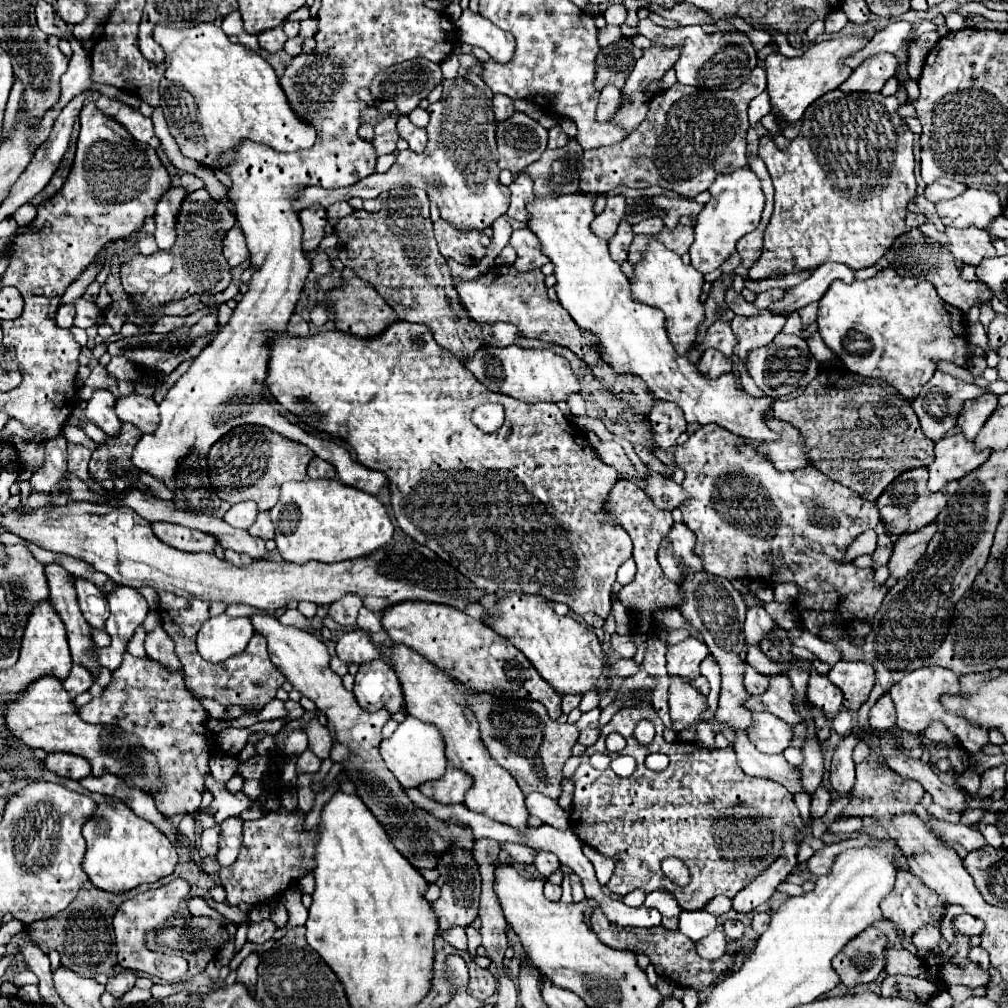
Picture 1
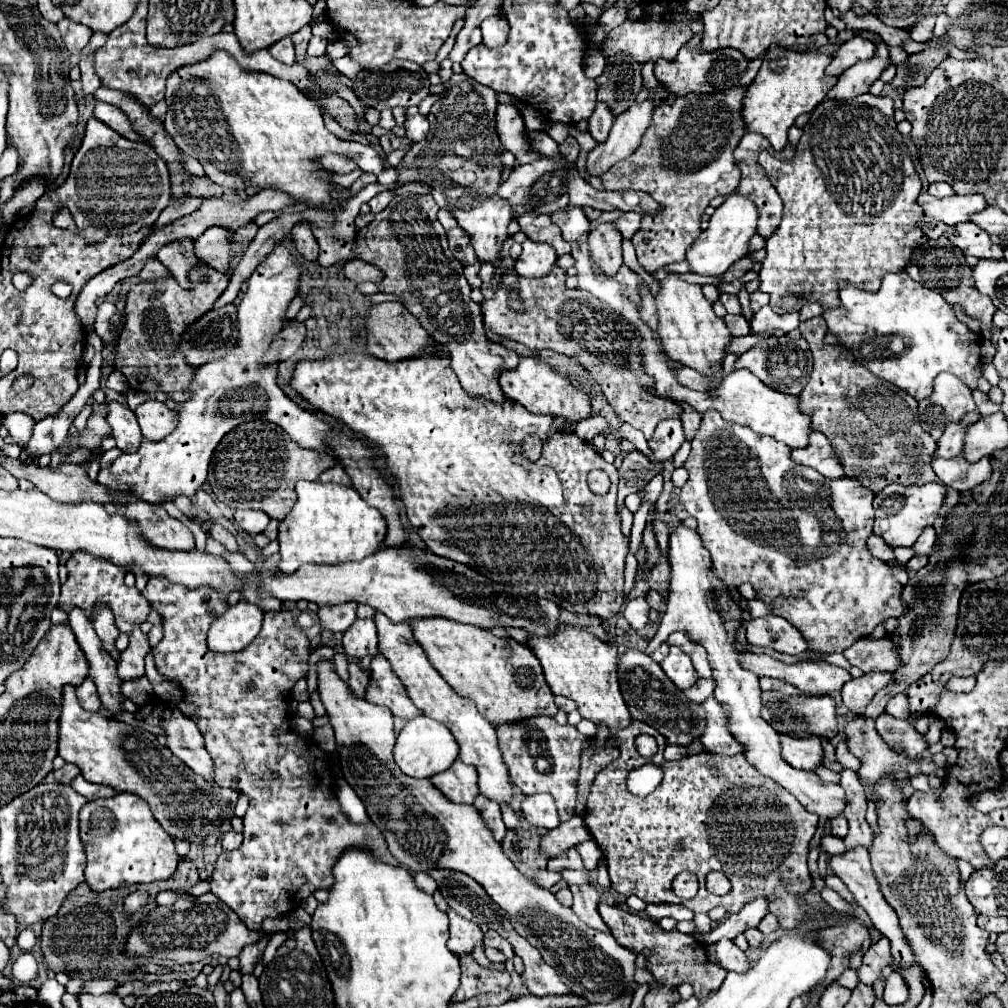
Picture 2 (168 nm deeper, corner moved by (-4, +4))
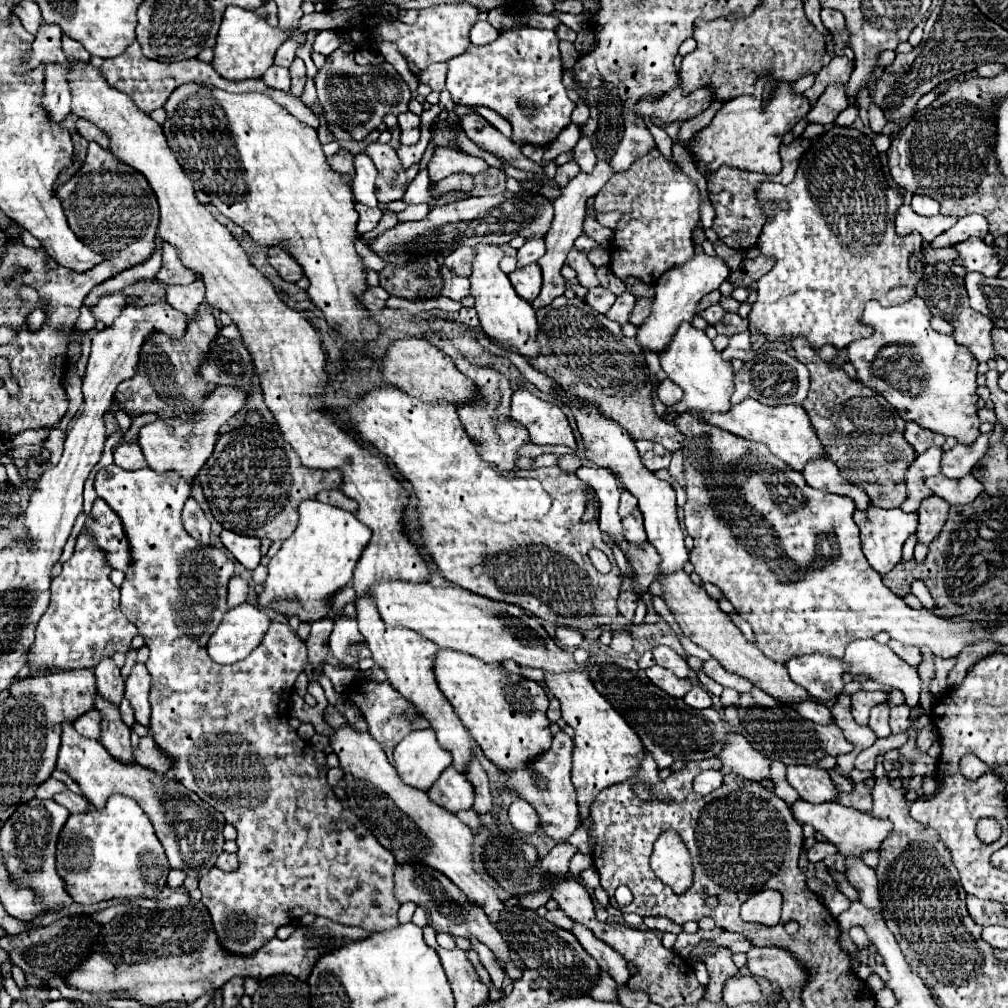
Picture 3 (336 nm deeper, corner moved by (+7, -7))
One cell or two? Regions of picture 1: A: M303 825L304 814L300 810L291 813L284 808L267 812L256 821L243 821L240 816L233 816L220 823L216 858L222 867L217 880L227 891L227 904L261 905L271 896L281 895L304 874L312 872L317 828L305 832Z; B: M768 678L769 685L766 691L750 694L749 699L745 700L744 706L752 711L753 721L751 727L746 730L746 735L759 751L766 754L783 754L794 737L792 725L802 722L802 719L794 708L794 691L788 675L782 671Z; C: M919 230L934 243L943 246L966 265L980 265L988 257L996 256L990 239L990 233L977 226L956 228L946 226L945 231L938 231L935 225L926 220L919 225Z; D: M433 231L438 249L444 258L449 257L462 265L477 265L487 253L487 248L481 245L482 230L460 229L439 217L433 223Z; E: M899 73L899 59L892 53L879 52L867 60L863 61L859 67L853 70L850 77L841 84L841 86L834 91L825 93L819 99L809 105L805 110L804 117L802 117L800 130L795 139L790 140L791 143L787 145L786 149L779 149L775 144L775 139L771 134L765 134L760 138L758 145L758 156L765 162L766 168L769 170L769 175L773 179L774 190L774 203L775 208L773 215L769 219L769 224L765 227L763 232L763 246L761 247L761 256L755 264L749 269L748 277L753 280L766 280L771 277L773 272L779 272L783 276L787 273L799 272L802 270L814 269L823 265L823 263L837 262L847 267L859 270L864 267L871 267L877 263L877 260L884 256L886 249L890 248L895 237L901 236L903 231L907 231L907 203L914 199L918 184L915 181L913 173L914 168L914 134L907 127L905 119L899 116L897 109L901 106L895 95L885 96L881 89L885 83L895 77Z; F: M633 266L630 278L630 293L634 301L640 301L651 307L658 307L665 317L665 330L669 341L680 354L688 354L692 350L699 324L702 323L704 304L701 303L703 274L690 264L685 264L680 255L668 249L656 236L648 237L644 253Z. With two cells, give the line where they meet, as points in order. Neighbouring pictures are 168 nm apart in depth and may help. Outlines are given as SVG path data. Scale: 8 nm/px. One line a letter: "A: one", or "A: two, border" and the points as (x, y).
A: two, border (244, 821), (242, 823), (242, 837), (238, 854), (231, 864), (222, 867)
B: two, border (752, 711), (765, 710), (771, 712), (791, 726)
C: one
D: one
E: two, border (838, 88), (845, 91), (880, 92)
F: one

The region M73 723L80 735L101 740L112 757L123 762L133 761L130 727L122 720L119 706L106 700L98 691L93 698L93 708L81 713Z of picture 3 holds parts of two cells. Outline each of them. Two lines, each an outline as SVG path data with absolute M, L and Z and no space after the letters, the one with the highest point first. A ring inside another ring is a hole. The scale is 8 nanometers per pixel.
M96 691L93 707L98 710L101 717L99 740L101 740L102 746L112 757L117 757L117 760L133 761L133 750L130 745L131 729L122 720L119 706L112 704Z
M94 707L91 710L87 710L87 712L81 713L81 716L73 720L73 723L74 728L80 735L99 739L101 717Z

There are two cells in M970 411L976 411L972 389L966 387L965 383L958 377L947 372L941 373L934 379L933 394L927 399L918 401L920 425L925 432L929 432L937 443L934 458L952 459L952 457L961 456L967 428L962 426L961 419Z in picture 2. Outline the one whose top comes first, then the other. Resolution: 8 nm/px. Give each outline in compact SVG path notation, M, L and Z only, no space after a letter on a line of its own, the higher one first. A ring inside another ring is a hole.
M947 372L934 379L933 394L918 401L920 425L935 440L941 438L949 423L961 422L970 411L976 411L972 389Z
M961 422L949 423L939 440L936 440L937 449L934 458L952 459L961 456L964 449L966 428Z

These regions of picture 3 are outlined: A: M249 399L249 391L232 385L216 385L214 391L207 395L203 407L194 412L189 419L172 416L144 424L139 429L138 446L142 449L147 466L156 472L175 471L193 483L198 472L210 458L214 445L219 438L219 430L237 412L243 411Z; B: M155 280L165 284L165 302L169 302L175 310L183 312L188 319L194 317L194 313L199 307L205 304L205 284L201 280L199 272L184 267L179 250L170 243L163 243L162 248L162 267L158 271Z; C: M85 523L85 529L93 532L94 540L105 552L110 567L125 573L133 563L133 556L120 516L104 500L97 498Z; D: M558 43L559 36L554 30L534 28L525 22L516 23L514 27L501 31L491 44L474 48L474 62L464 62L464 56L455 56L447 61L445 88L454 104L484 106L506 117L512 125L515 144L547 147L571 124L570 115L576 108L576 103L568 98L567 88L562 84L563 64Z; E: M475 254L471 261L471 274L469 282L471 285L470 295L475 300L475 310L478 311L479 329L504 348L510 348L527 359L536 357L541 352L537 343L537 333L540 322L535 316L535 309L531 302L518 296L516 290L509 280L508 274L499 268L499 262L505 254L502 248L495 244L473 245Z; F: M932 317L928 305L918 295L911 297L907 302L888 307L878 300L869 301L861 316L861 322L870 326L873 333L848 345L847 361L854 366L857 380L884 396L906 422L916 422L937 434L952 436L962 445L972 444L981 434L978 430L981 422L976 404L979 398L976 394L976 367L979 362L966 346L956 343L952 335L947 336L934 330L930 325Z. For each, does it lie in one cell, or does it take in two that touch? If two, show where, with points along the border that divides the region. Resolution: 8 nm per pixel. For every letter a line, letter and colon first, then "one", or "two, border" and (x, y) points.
A: one
B: two, border (200, 279), (194, 279), (190, 283), (185, 284), (165, 285)
C: one
D: one
E: one
F: one

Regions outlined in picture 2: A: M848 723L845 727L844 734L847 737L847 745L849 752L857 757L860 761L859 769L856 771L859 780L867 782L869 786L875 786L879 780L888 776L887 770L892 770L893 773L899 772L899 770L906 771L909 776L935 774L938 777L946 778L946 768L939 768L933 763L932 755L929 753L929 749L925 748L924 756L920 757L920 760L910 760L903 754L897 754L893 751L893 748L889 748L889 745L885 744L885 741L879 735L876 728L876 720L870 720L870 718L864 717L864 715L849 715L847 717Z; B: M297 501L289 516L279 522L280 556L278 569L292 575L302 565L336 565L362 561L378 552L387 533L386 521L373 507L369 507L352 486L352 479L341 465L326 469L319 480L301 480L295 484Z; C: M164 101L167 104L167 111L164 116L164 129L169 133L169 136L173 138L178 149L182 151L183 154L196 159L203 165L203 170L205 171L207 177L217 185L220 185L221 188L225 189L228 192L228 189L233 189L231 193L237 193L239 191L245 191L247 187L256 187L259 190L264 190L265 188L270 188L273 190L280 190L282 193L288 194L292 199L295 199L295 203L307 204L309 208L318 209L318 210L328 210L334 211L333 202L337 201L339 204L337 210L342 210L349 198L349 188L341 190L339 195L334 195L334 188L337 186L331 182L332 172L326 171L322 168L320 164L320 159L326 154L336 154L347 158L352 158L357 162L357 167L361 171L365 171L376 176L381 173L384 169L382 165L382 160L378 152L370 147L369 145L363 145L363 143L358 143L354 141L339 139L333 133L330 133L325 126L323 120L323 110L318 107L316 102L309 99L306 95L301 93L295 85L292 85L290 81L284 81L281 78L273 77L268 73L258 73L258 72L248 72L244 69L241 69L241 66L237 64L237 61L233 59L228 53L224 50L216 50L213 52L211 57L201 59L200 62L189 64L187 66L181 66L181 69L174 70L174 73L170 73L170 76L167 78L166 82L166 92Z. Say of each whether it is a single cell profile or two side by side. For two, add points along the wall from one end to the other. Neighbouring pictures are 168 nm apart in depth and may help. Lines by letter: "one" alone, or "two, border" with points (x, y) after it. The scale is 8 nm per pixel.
A: one
B: two, border (319, 480), (335, 483), (351, 486)
C: one

